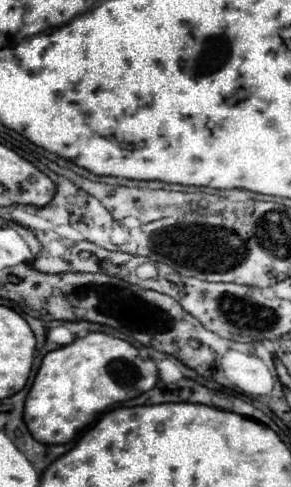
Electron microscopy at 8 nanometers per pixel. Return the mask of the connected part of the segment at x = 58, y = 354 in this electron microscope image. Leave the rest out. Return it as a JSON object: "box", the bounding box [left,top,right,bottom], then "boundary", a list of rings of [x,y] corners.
{"box":[23,332,157,444],"boundary":[[[89,332],[85,338],[77,338],[45,354],[25,400],[23,420],[37,442],[67,444],[85,430],[97,414],[151,390],[157,378],[155,362],[143,358],[133,344],[105,332]]]}

